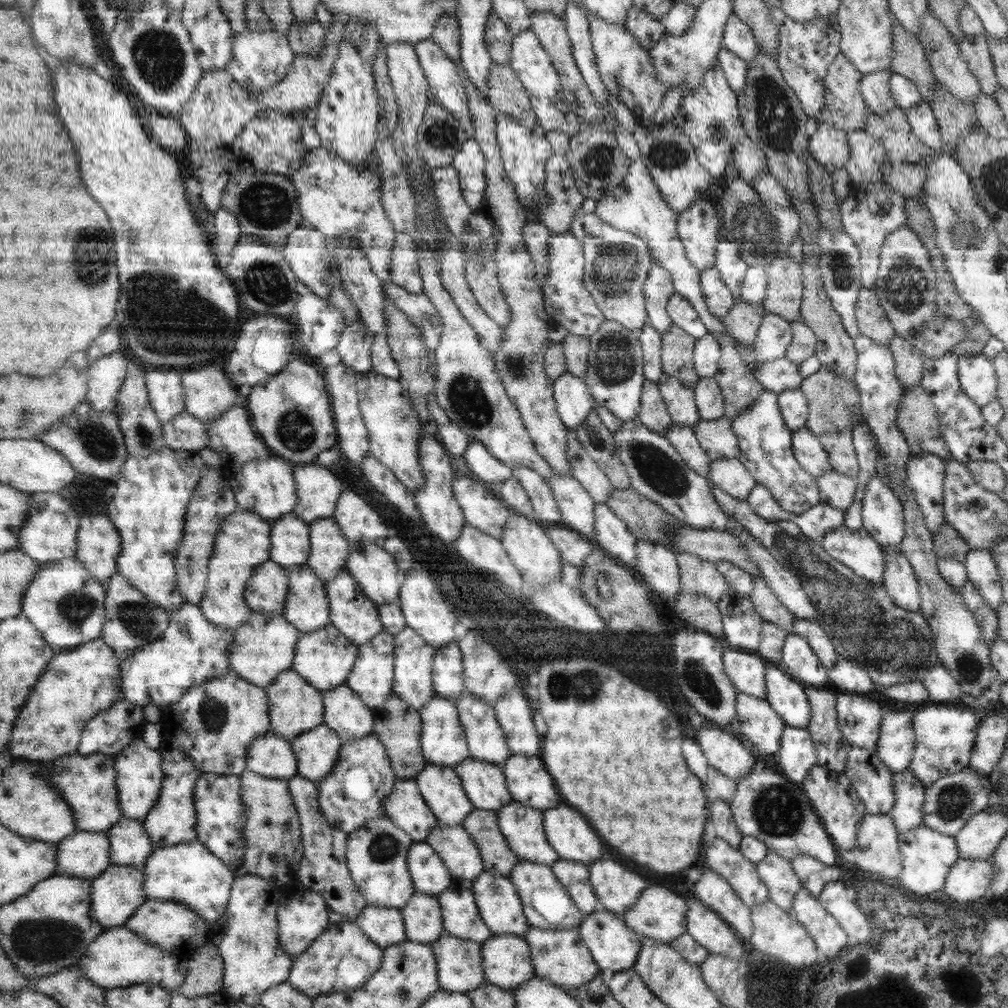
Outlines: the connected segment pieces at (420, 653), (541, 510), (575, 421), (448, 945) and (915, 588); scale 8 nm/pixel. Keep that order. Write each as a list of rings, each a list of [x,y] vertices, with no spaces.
[[[408,625],[394,637],[394,682],[393,694],[406,701],[410,707],[420,712],[427,702],[436,695],[434,690],[432,671],[435,648]]]
[[[526,467],[513,468],[511,473],[526,491],[535,512],[535,520],[543,525],[561,525],[562,513],[548,482],[538,472]]]
[[[570,373],[562,374],[553,382],[553,397],[564,426],[574,431],[596,405],[584,380]]]
[[[443,931],[442,936],[432,943],[431,946],[436,957],[439,989],[448,992],[470,994],[476,991],[476,988],[480,987],[480,985],[486,983],[482,968],[480,943],[462,940]]]
[[[901,552],[897,558],[886,560],[883,587],[896,606],[914,612],[919,610],[919,582],[912,565]]]

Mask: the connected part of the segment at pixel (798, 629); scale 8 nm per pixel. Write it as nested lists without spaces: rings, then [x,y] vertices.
[[[795,619],[793,633],[804,637],[814,654],[820,659],[822,666],[828,670],[834,668],[835,662],[839,659],[839,654],[834,650],[834,645],[826,632],[815,621]]]

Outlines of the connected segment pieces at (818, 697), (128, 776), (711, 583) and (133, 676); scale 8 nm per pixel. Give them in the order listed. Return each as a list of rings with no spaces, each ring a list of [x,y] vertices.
[[[805,685],[808,702],[810,703],[810,724],[806,730],[814,739],[817,761],[820,765],[831,771],[842,772],[846,766],[847,752],[850,743],[845,743],[840,729],[838,729],[838,713],[836,713],[835,700],[838,694],[826,689],[819,689],[814,685]]]
[[[140,739],[131,742],[130,745],[113,757],[116,787],[122,814],[131,819],[143,820],[160,796],[160,786],[162,779],[164,779],[164,772],[161,768],[161,754],[158,750],[147,748],[146,744]]]
[[[680,552],[677,553],[677,563],[683,592],[698,592],[715,603],[729,592],[729,582],[715,563]]]
[[[184,603],[182,606],[170,612],[168,628],[162,633],[162,638],[153,640],[140,648],[130,658],[121,659],[121,683],[119,692],[121,699],[135,705],[144,707],[147,704],[155,704],[166,707],[180,700],[180,697],[193,684],[202,684],[215,676],[222,677],[231,671],[229,663],[229,648],[234,640],[232,629],[222,628],[212,624],[195,604]]]

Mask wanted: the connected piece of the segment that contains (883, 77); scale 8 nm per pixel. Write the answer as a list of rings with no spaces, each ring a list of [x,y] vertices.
[[[891,69],[878,70],[864,74],[859,82],[860,92],[867,110],[876,116],[890,112],[895,107],[895,100],[890,92],[890,77],[894,74]]]

